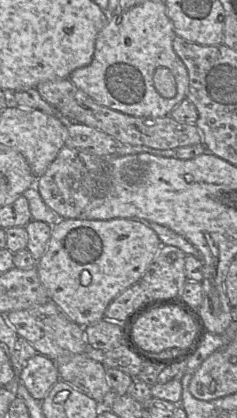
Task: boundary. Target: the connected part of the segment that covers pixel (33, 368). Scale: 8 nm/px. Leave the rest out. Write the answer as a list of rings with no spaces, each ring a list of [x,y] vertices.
[[[36,353],[21,368],[20,381],[32,397],[40,401],[59,380],[56,362],[40,353]]]

